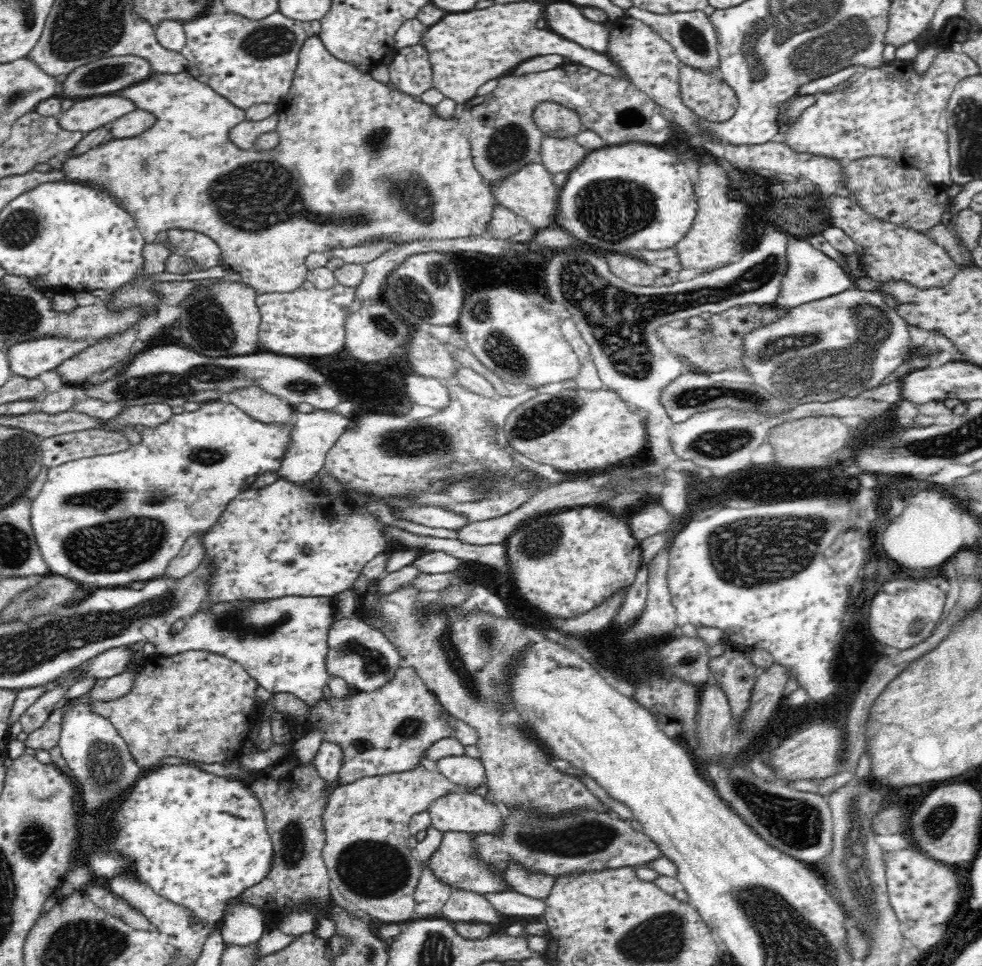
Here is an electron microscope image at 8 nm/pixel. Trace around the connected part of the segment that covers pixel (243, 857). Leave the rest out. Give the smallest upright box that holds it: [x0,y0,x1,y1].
[109,762,275,924]

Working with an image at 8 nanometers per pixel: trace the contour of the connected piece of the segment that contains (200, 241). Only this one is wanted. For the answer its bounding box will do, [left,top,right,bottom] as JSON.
[167,229,222,269]

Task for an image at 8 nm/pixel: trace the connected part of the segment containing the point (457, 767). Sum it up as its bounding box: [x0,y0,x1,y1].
[435,755,487,791]

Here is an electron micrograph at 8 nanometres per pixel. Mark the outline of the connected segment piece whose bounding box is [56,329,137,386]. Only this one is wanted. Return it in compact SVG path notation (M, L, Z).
M130 329L117 337L89 344L80 354L57 366L56 373L66 385L85 385L92 375L122 364L136 342L136 335L137 329Z

